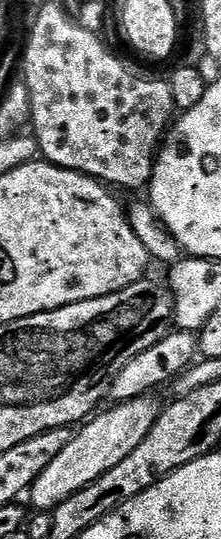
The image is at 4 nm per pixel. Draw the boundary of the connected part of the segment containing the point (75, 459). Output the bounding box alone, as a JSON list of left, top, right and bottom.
[31,394,162,512]

